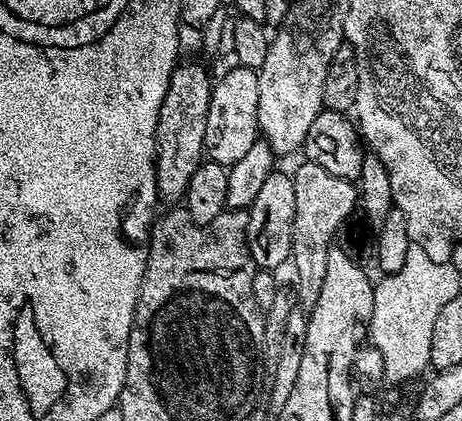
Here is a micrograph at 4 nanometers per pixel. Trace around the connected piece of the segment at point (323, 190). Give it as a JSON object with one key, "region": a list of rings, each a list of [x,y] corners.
{"region":[[[301,161],[292,176],[295,185],[295,225],[291,233],[291,259],[294,264],[297,262],[301,271],[320,272],[330,251],[334,250],[341,226],[358,210],[357,185],[352,179],[335,177],[335,173],[327,173],[323,165],[308,161]]]}

